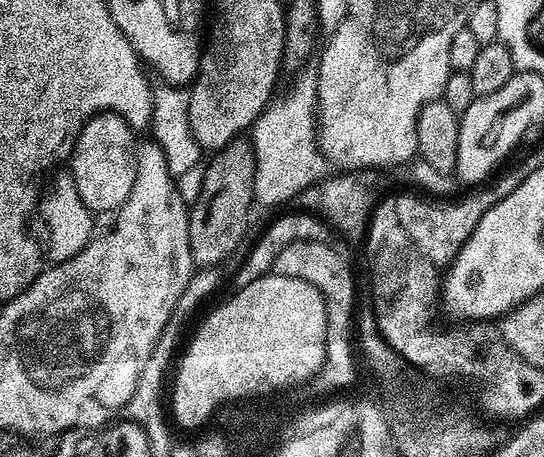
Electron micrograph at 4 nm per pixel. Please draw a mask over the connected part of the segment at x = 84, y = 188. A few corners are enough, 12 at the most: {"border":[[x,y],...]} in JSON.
{"border":[[117,112],[77,135],[67,170],[93,214],[114,213],[140,145]]}

